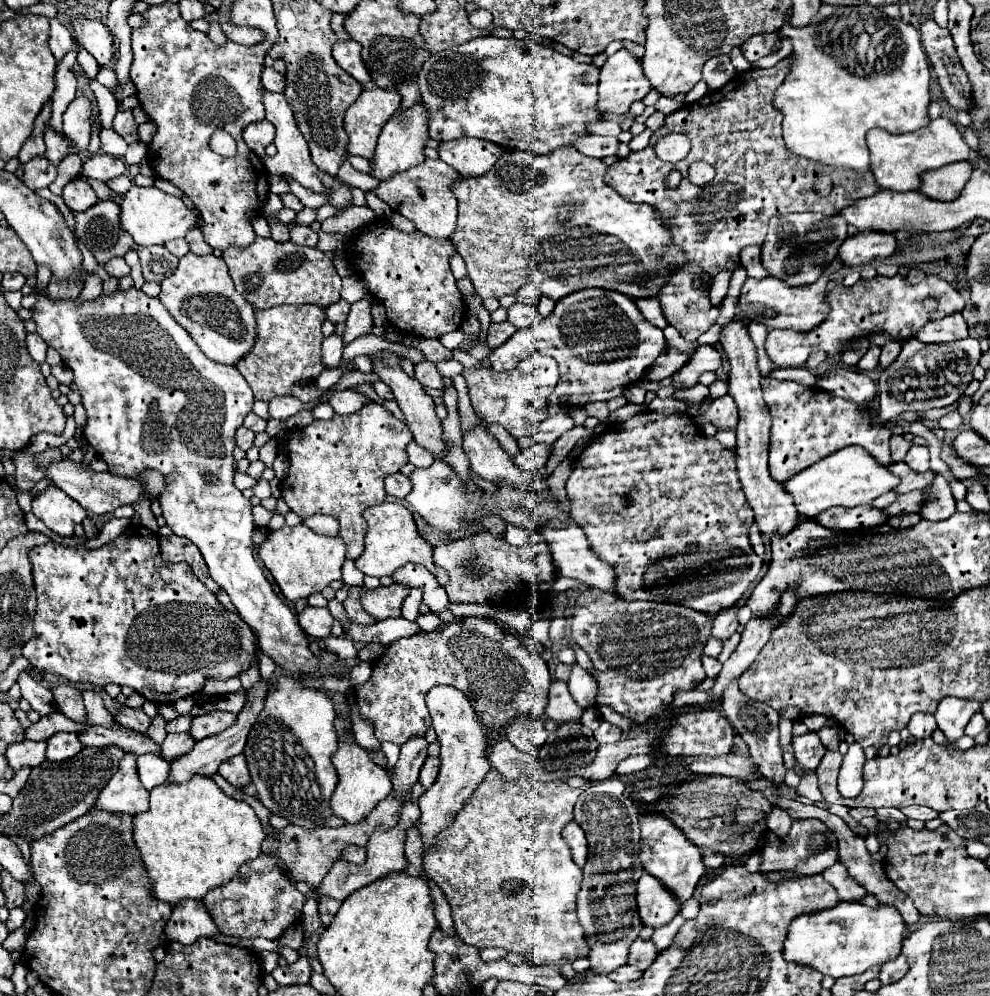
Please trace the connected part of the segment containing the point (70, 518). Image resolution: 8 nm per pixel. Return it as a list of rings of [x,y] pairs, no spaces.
[[[49,486],[41,496],[37,496],[31,512],[59,536],[73,536],[73,528],[87,518],[85,508],[57,486]]]

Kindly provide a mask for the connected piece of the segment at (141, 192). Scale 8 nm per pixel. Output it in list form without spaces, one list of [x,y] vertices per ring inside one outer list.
[[[133,184],[121,202],[121,226],[135,238],[135,244],[139,246],[165,244],[169,240],[183,238],[189,230],[199,226],[197,218],[199,214],[193,208],[185,206],[181,198],[171,196],[155,186],[141,188]]]

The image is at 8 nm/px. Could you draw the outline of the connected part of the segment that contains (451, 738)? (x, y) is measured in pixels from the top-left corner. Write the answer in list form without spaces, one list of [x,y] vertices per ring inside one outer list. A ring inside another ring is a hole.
[[[433,686],[427,692],[427,708],[433,718],[433,728],[441,742],[441,770],[435,784],[419,798],[421,818],[417,822],[421,830],[423,846],[429,848],[435,836],[453,822],[453,816],[463,808],[465,800],[481,784],[485,774],[491,770],[487,750],[489,750],[489,730],[481,724],[475,708],[469,704],[467,696],[453,686]]]

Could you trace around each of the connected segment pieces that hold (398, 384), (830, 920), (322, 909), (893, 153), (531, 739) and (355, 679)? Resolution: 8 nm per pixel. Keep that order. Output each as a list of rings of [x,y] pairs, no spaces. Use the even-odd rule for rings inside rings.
[[[381,350],[381,352],[371,354],[369,358],[373,360],[373,366],[375,366],[373,372],[379,376],[379,380],[383,380],[383,382],[393,390],[395,400],[397,400],[401,412],[405,414],[407,426],[409,426],[409,430],[413,432],[415,442],[417,442],[421,448],[429,450],[437,460],[443,460],[443,458],[449,454],[449,444],[447,444],[447,440],[443,438],[443,422],[441,422],[441,420],[437,418],[437,414],[435,414],[435,402],[433,402],[433,398],[425,392],[425,388],[423,388],[415,378],[411,378],[411,376],[407,376],[407,374],[403,372],[403,368],[401,368],[401,360],[403,360],[403,358],[401,358],[399,354],[389,352],[389,350]]]
[[[839,902],[833,908],[797,916],[789,926],[783,958],[813,966],[821,974],[833,978],[855,976],[871,966],[895,960],[901,952],[905,928],[907,924],[895,906],[881,904],[869,908],[859,902]]]
[[[319,894],[319,916],[321,916],[323,926],[327,926],[327,924],[333,920],[333,916],[335,916],[337,910],[339,910],[339,906],[341,906],[339,900],[333,900],[331,896]]]
[[[937,118],[929,126],[909,134],[889,134],[885,130],[869,130],[867,146],[871,152],[871,172],[881,188],[909,192],[921,188],[921,174],[957,160],[969,160],[971,148],[965,144],[959,128],[947,118]]]
[[[517,718],[513,720],[507,730],[505,730],[505,736],[507,740],[517,748],[521,748],[523,752],[531,754],[531,756],[537,756],[539,754],[539,748],[545,744],[547,740],[547,730],[543,728],[543,722],[541,720],[535,720],[535,718]]]
[[[361,662],[359,665],[353,667],[349,673],[350,682],[353,688],[364,684],[372,674],[372,666],[368,662]]]

